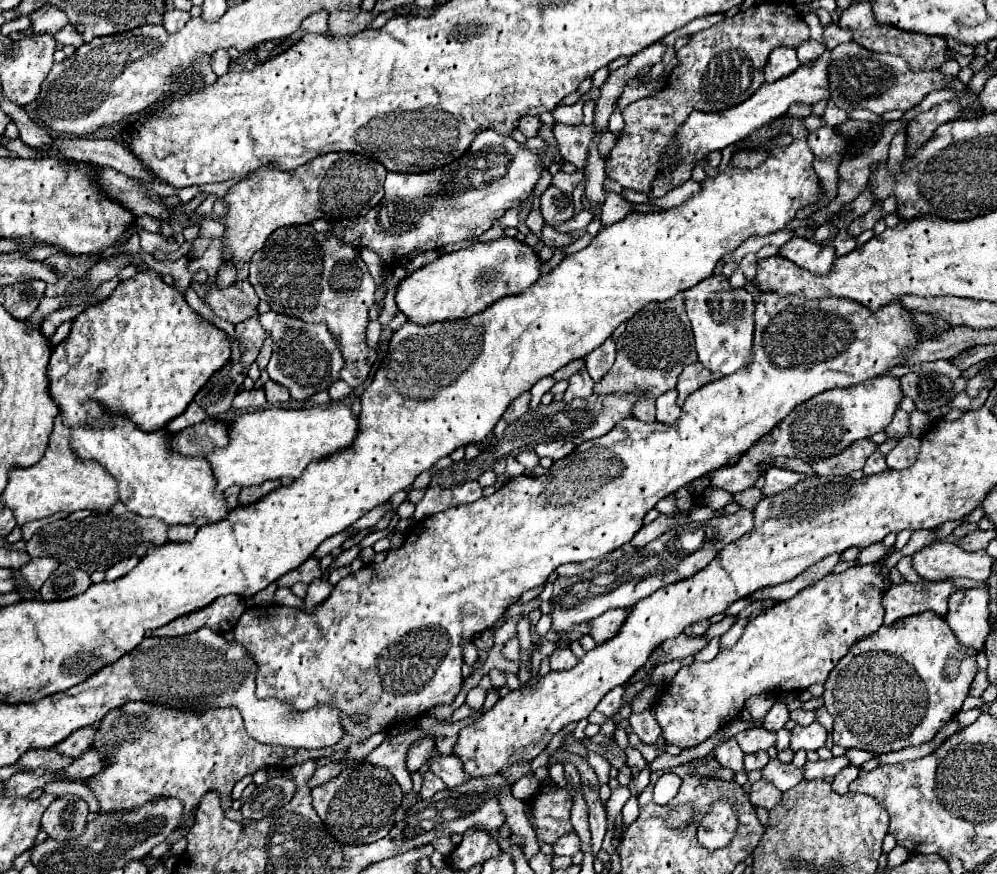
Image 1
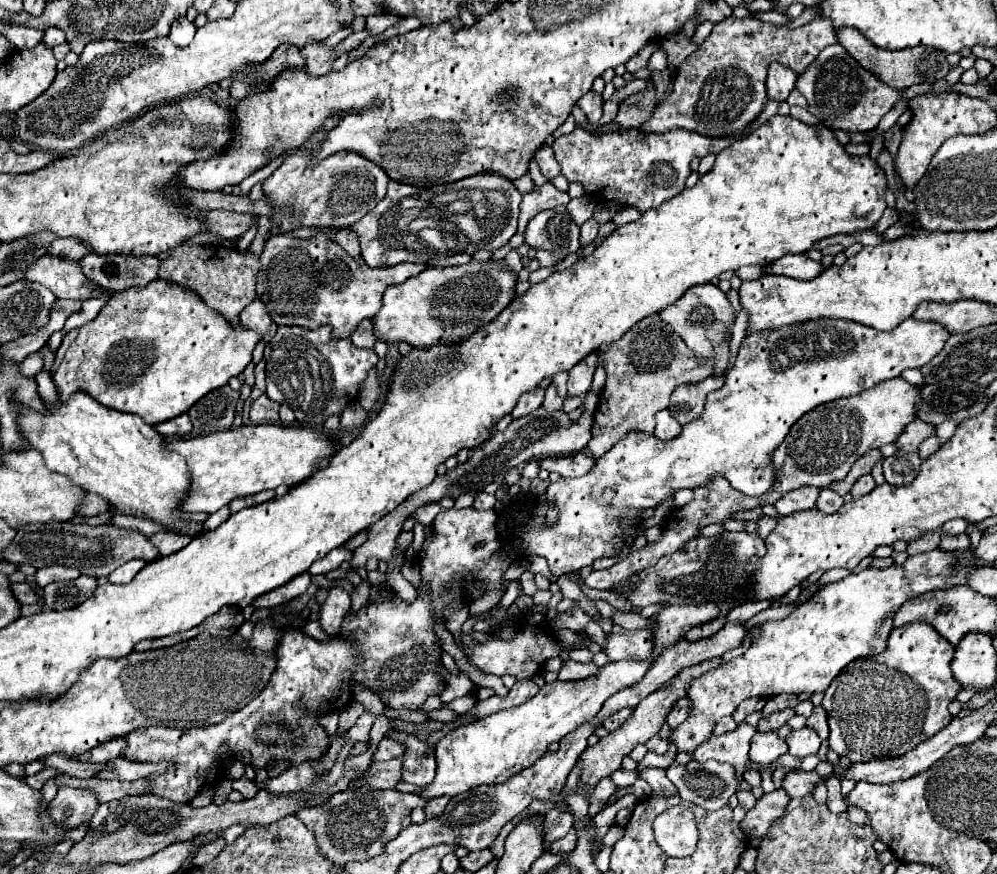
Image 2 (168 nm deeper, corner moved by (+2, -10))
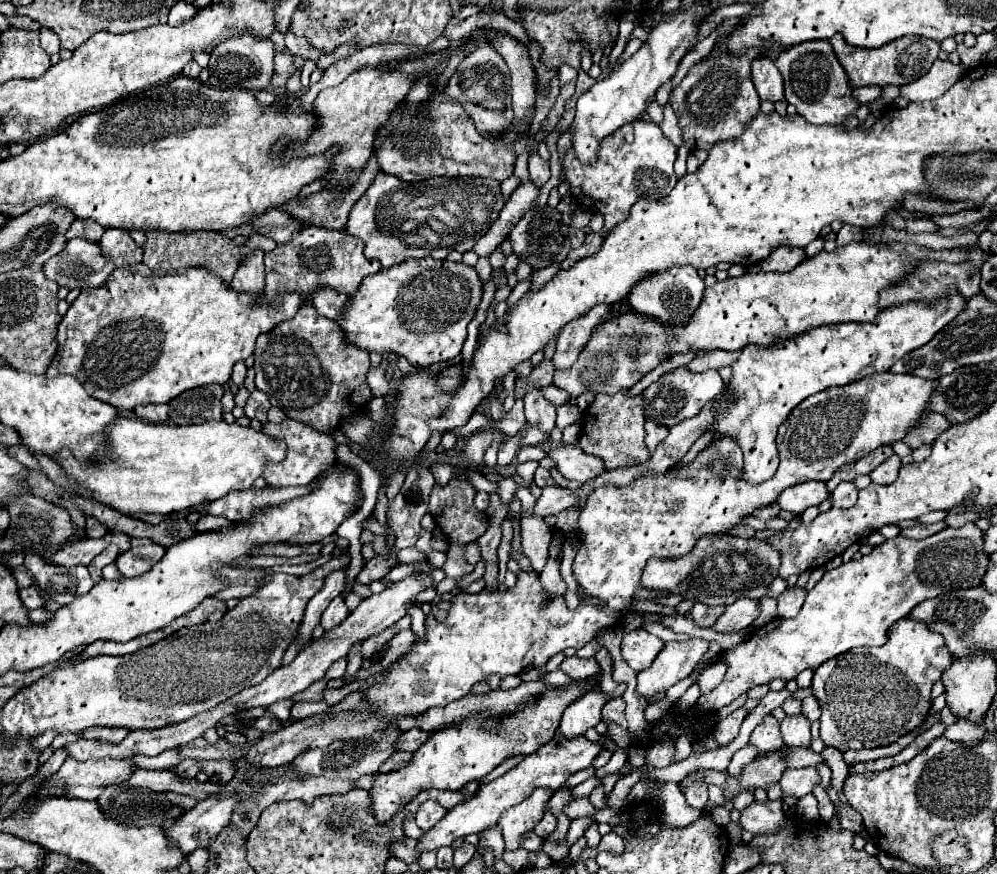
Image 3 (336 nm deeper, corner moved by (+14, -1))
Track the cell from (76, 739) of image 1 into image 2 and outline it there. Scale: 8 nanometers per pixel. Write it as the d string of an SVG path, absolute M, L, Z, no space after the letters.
M112 739L112 741L106 741L90 751L86 751L82 755L84 761L92 761L92 763L108 763L110 759L118 759L122 757L122 751L126 751L126 739Z

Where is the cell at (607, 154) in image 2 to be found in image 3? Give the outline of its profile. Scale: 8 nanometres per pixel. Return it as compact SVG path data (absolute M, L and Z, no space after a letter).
M634 120L624 124L614 134L606 136L598 148L598 158L594 164L584 164L576 158L572 148L566 150L562 158L564 176L572 186L572 194L590 210L602 212L606 220L606 232L610 232L618 222L626 220L630 214L630 206L640 198L658 200L670 194L676 184L674 164L676 146L664 136L658 124Z

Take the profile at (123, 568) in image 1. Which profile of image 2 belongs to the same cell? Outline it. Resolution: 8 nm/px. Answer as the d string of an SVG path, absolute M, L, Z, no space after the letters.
M144 559L128 561L128 563L124 563L122 567L118 567L108 579L110 579L110 583L130 583L130 581L136 577L136 573L138 573L144 565L146 565Z

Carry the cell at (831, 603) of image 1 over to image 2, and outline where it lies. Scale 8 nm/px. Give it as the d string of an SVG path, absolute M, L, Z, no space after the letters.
M934 549L910 555L904 563L886 569L866 567L842 581L830 583L812 599L802 603L790 617L762 625L756 641L748 651L692 681L688 699L694 703L692 715L676 727L672 739L678 751L694 751L710 739L716 721L732 715L744 699L776 697L783 693L826 691L830 681L854 659L882 653L886 649L892 621L902 603L922 593L966 585L970 571L978 567L972 549L942 551Z

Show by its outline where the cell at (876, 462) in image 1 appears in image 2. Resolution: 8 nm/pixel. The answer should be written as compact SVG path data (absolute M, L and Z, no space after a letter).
M862 475L862 477L854 483L854 487L852 487L852 491L850 491L850 493L852 493L852 499L858 499L858 497L870 493L874 487L876 487L876 483L874 483L872 475Z

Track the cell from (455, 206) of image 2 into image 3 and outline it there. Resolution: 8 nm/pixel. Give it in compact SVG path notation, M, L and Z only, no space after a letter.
M378 172L370 188L356 200L350 210L350 218L346 224L346 232L364 242L364 256L380 260L382 268L390 268L402 264L408 258L440 258L444 260L450 250L466 252L472 250L474 242L478 242L486 230L494 224L500 210L504 208L504 194L500 190L500 182L494 178L430 178L420 182L404 182L386 172Z

